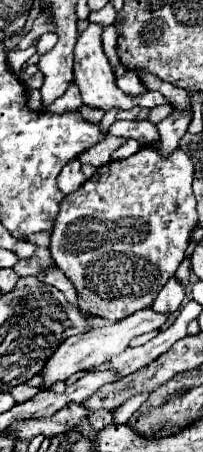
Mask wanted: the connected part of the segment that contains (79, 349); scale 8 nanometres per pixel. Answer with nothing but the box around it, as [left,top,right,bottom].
[40,309,168,391]

